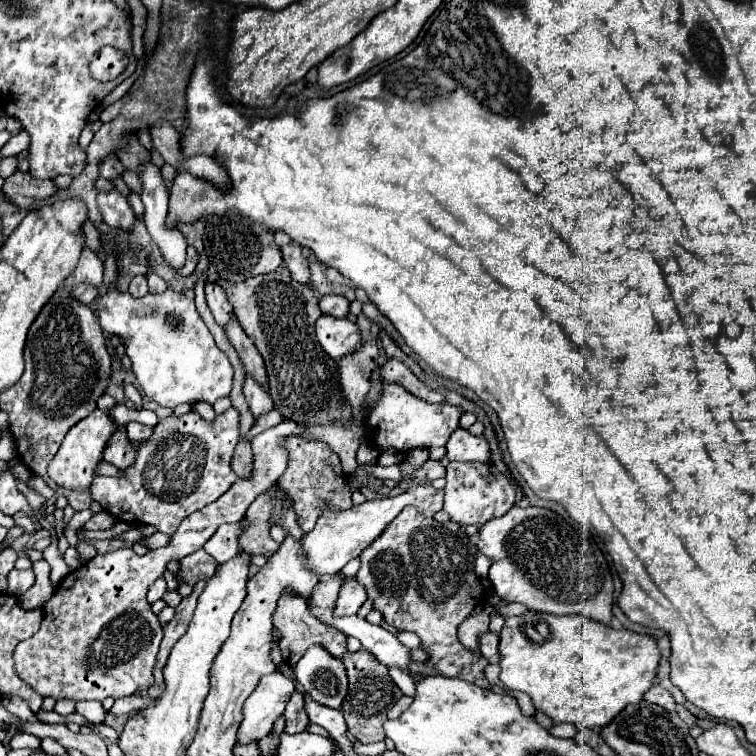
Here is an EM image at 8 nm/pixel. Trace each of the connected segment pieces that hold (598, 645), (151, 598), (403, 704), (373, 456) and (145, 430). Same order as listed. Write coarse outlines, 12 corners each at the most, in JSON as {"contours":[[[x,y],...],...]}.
{"contours":[[[528,610],[500,680],[556,724],[606,726],[656,678],[658,640]],[[158,578],[148,588],[148,602],[154,604],[166,591],[166,580]],[[402,696],[388,712],[389,719],[398,718],[413,702]],[[362,443],[357,451],[358,464],[377,463],[378,449]],[[140,422],[126,426],[130,440],[146,440],[152,432],[150,426]]]}

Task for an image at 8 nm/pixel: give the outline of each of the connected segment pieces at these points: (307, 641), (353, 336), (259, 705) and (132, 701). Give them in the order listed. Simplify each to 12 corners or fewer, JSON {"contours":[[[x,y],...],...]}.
{"contours":[[[286,592],[274,626],[278,648],[294,668],[318,644],[334,658],[348,654],[346,636],[326,628],[306,600]],[[320,316],[316,338],[338,360],[360,346],[348,318]],[[264,676],[244,702],[238,742],[268,736],[294,684]],[[134,694],[116,700],[110,712],[128,714],[150,708],[156,698]]]}

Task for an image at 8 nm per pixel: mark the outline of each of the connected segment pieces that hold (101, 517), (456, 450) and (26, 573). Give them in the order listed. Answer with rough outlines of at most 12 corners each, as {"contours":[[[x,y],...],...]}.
{"contours":[[[98,512],[84,524],[84,530],[108,530],[112,518]],[[454,430],[446,458],[458,462],[488,462],[490,450],[482,436]],[[32,570],[8,574],[8,594],[20,596],[34,584]]]}

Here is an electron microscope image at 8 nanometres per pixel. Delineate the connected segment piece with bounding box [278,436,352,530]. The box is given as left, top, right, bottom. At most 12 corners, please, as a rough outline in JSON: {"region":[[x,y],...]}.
{"region":[[290,440],[278,484],[302,530],[322,500],[352,506],[338,456],[326,444]]}

